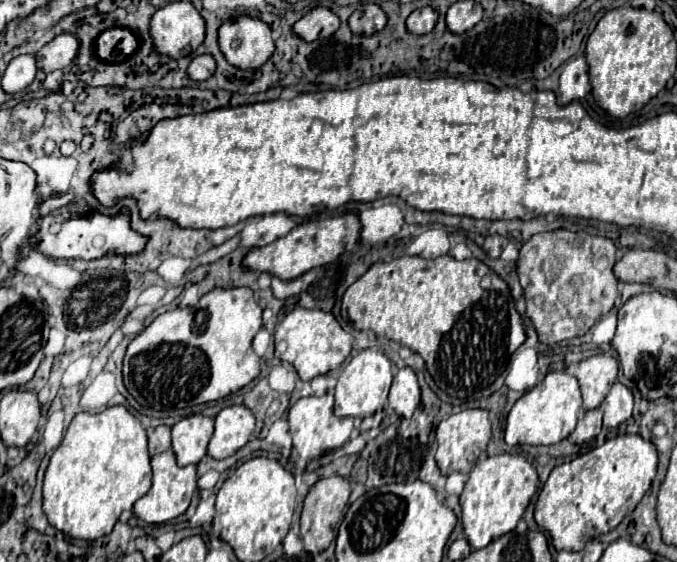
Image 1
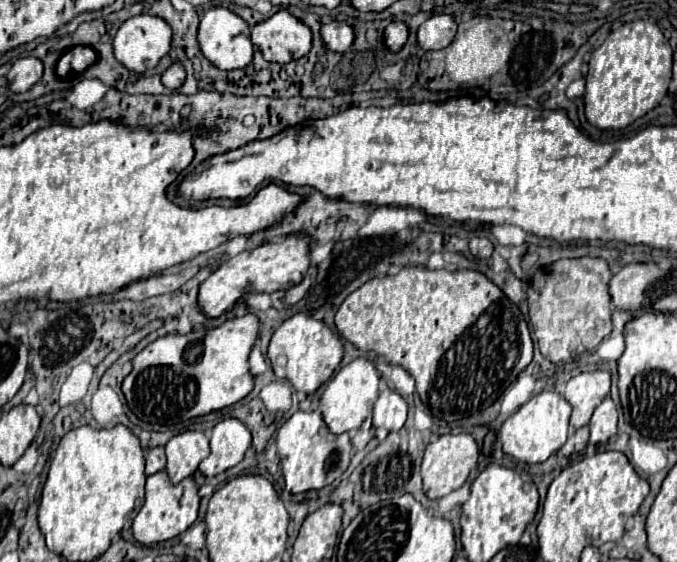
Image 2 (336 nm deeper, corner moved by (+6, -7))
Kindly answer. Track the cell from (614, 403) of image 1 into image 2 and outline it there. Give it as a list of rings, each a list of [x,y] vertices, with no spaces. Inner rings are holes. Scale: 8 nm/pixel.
[[[606,396],[602,404],[594,410],[592,420],[590,420],[590,444],[606,444],[614,434],[617,433],[618,411],[614,406],[612,398]]]

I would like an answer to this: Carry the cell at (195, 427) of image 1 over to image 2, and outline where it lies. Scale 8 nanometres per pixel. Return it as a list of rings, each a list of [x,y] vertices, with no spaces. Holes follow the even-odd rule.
[[[186,430],[176,434],[165,446],[168,464],[164,470],[168,472],[170,480],[178,484],[180,480],[192,476],[198,470],[198,464],[210,454],[208,438],[200,430]]]

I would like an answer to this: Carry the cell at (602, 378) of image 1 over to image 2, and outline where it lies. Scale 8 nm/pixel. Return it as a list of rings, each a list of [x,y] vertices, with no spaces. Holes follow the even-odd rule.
[[[594,370],[582,372],[568,380],[564,398],[572,404],[572,428],[586,426],[594,408],[608,396],[610,392],[610,372]]]

